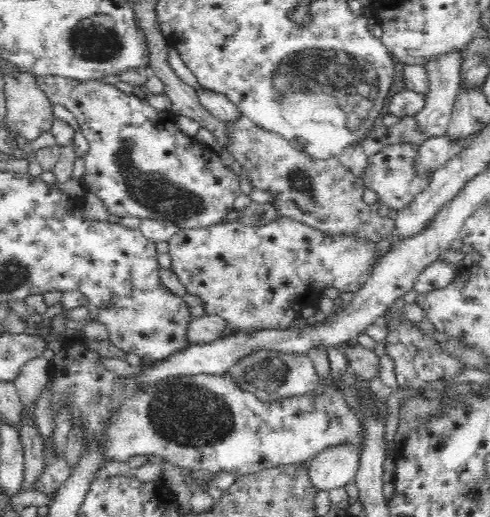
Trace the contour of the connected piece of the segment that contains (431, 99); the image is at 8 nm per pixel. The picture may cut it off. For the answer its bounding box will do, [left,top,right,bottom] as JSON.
[412,52,462,139]

